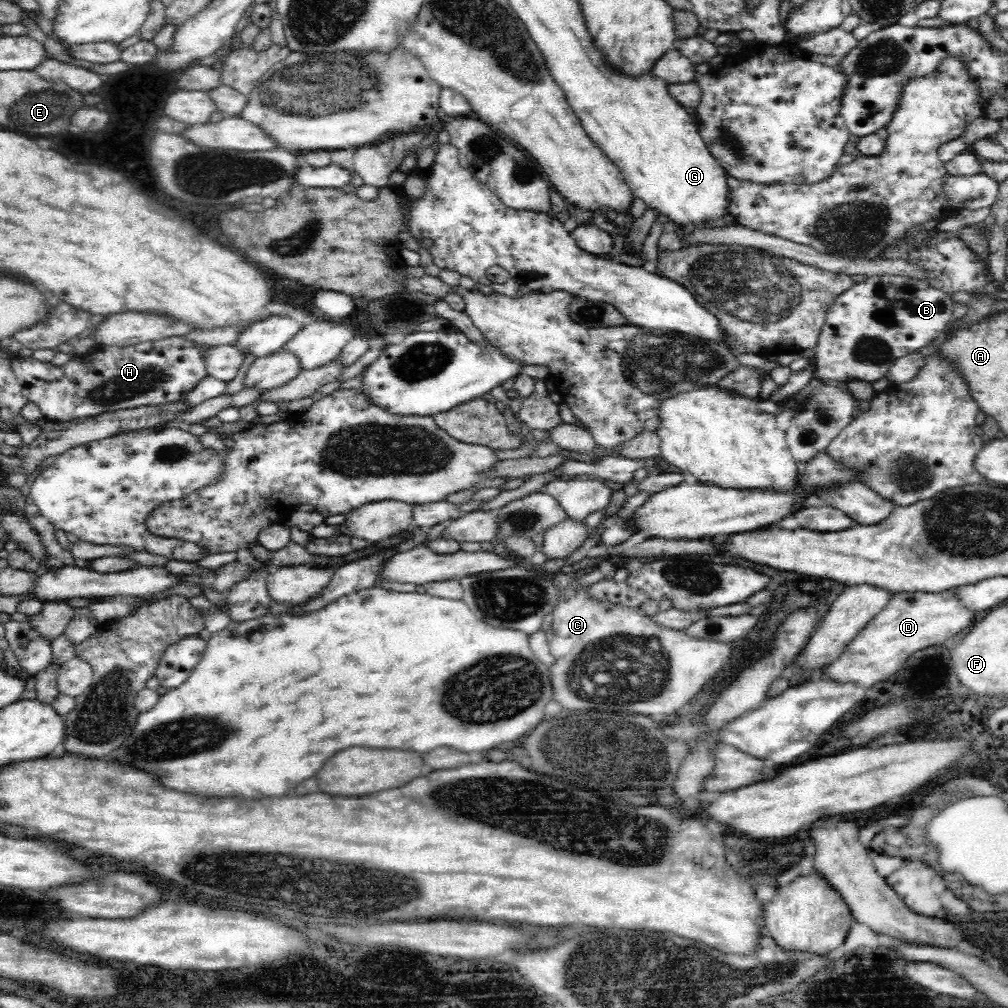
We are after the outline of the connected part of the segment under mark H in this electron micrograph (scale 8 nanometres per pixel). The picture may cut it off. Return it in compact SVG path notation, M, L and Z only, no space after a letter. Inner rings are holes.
M171 336L127 347L106 345L102 356L100 350L94 350L94 354L86 354L84 360L72 356L70 362L61 366L31 356L14 356L11 369L26 401L36 404L42 416L48 420L74 422L120 409L182 401L199 380L207 378L202 359L204 348L204 345L196 346L182 337Z

